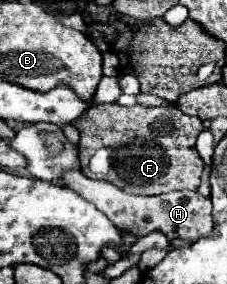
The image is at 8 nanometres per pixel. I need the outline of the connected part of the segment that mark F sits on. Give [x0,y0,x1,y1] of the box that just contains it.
[72,103,204,195]

